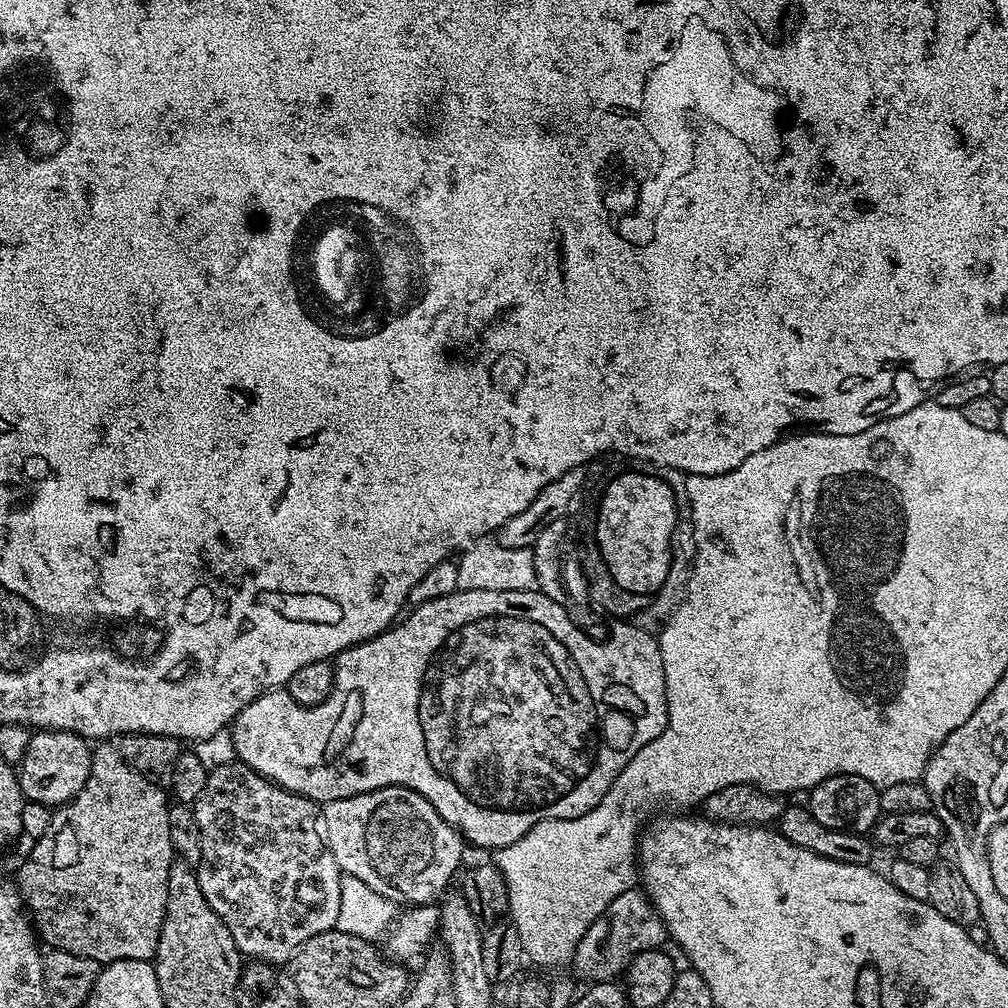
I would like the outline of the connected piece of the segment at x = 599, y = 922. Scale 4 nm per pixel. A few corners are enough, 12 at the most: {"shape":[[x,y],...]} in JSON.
{"shape":[[643,891],[618,894],[570,964],[586,982],[615,981],[660,948],[664,920]]}

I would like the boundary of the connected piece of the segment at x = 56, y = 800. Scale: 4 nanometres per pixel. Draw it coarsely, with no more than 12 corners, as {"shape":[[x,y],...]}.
{"shape":[[36,730],[18,765],[28,800],[63,806],[86,786],[92,748]]}

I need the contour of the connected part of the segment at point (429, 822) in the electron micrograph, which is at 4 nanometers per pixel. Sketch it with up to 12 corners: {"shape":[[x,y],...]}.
{"shape":[[395,786],[327,801],[343,875],[400,906],[443,897],[463,835]]}

